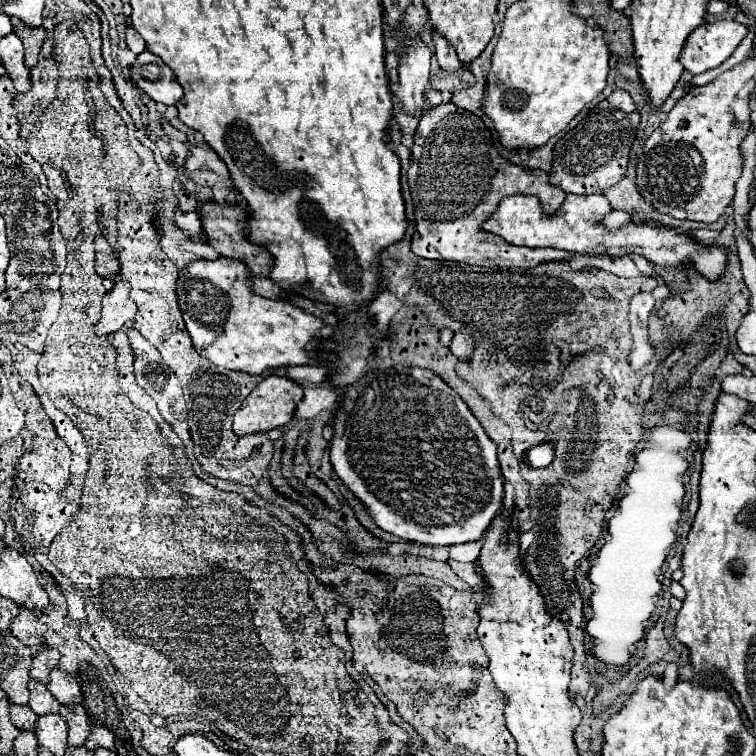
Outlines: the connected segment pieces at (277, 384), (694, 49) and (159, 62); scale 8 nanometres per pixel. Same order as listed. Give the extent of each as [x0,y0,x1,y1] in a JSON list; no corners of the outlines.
[[233,375,303,435],[681,21,747,75],[129,51,183,105]]

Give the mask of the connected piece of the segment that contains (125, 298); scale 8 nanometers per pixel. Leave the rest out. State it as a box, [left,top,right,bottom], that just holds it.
[95,279,137,335]

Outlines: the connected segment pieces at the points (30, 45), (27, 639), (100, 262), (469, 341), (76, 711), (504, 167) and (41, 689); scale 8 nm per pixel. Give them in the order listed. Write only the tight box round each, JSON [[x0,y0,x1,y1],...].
[[11,17,45,69],[11,607,45,655],[95,237,119,281],[449,331,475,361],[63,703,89,747],[409,103,573,269],[27,679,61,715]]

